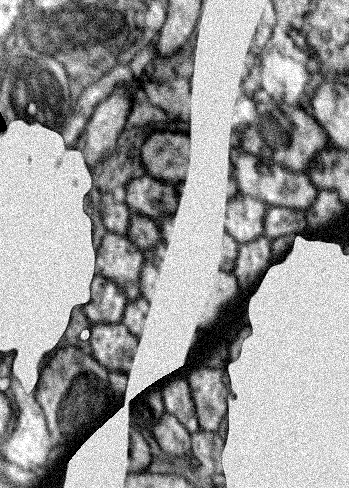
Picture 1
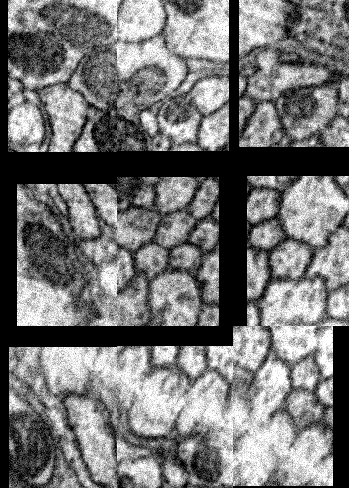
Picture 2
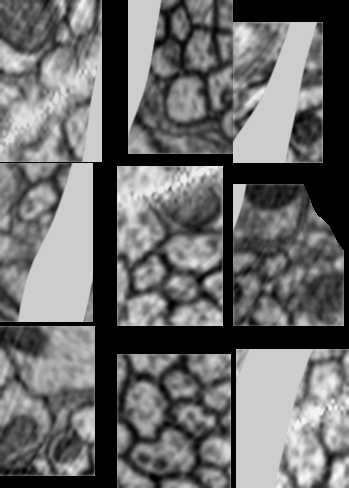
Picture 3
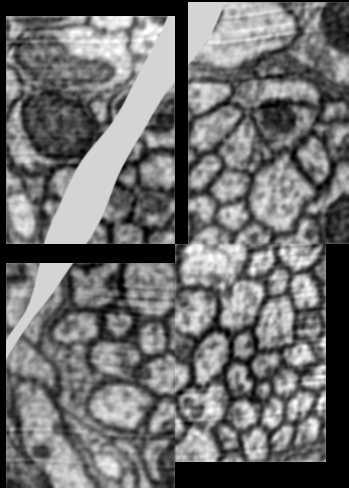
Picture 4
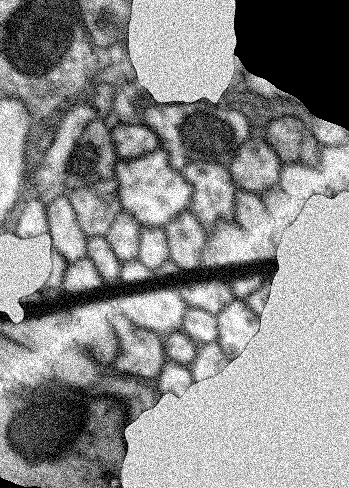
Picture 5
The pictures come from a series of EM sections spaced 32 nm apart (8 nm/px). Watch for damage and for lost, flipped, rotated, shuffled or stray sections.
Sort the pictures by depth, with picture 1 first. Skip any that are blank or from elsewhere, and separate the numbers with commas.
1, 2, 3, 4, 5

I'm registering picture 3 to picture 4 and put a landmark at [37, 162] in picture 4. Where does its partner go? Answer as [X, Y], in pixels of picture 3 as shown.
[25, 62]

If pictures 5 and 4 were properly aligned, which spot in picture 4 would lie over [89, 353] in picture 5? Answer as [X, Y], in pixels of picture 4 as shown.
[42, 222]

